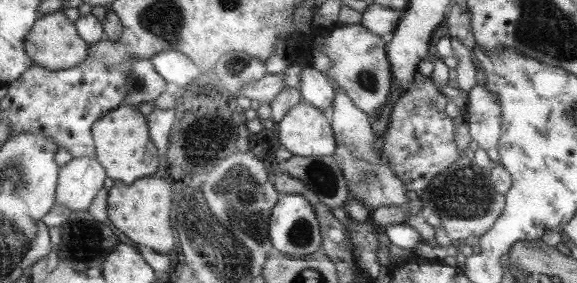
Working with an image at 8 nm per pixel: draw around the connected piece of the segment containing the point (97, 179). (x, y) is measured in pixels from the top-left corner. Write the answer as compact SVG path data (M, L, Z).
M97 157L74 158L62 167L58 204L75 211L90 211L95 198L105 189L108 171Z

